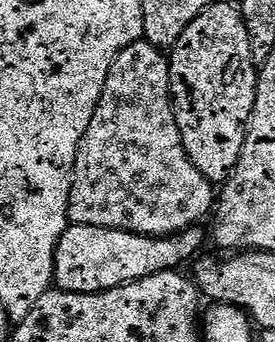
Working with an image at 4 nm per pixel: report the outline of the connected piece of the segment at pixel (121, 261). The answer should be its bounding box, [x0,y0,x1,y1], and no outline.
[54,225,204,293]

